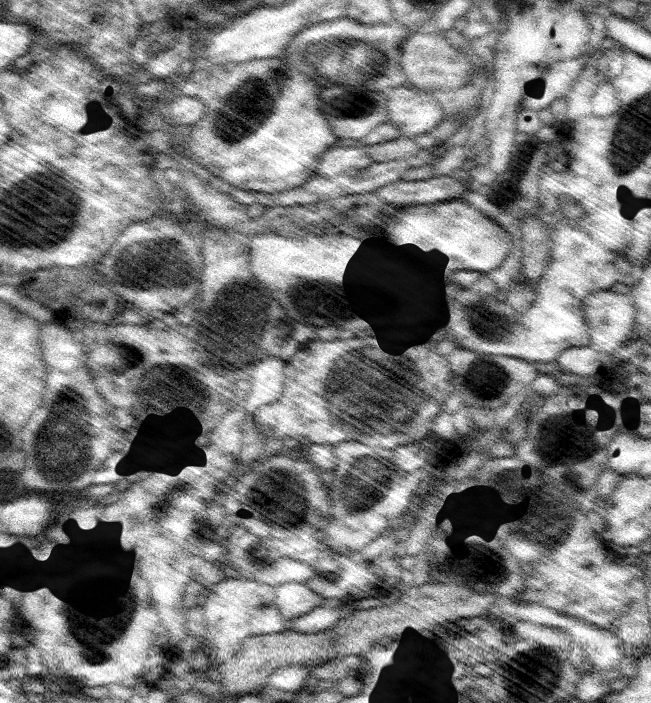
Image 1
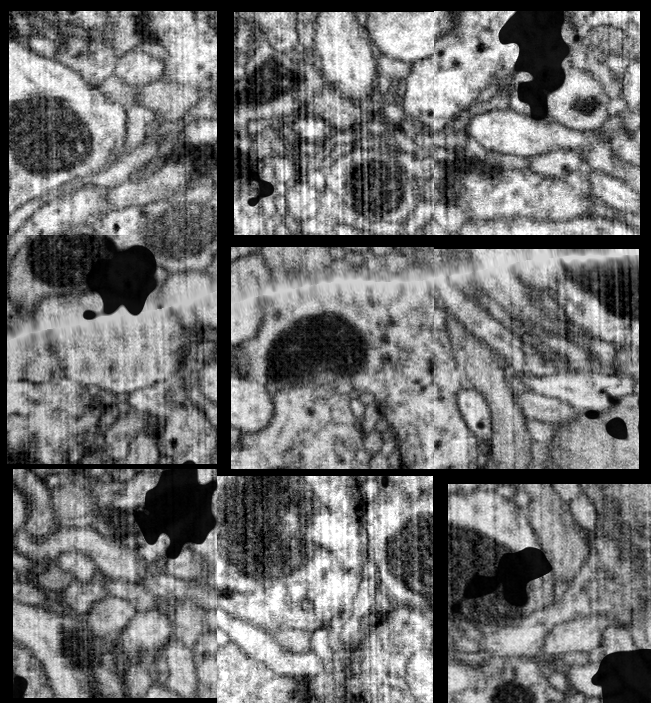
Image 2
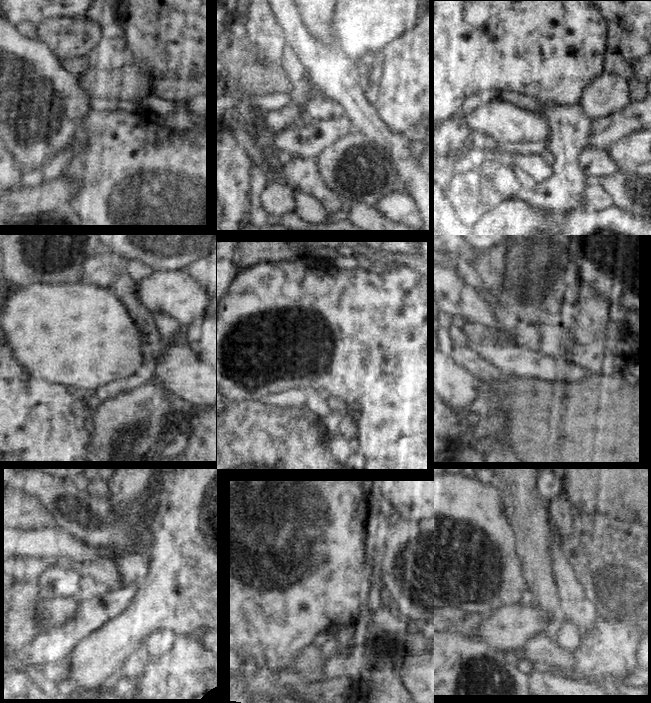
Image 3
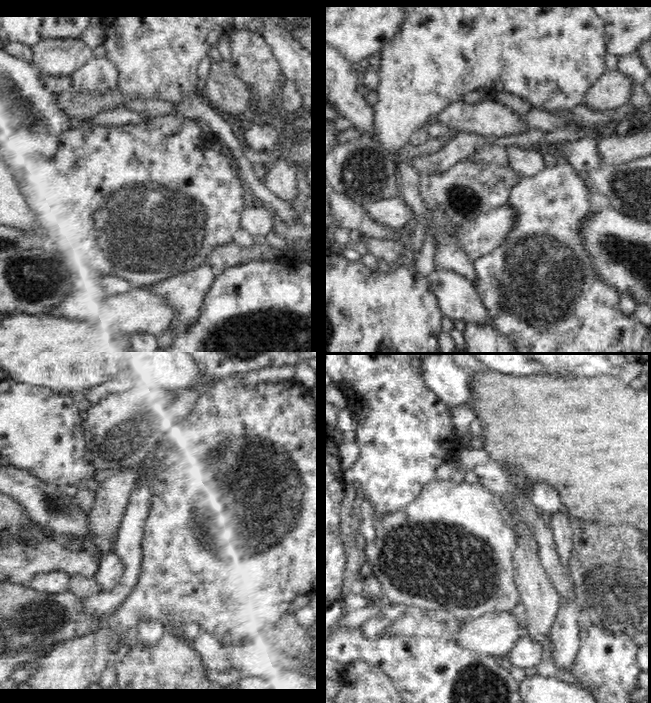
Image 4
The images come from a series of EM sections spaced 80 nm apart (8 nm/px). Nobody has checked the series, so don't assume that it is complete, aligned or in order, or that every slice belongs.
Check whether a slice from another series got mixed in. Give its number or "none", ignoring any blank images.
1

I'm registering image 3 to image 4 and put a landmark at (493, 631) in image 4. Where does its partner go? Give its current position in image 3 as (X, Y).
(497, 627)

